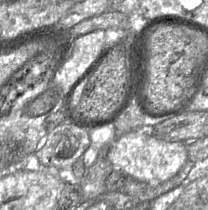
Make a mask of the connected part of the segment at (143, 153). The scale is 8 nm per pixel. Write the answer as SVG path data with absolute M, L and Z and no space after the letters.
M142 127L117 136L107 148L107 152L114 168L123 172L127 178L152 185L169 180L188 161L184 142L162 140L154 135L151 127Z

